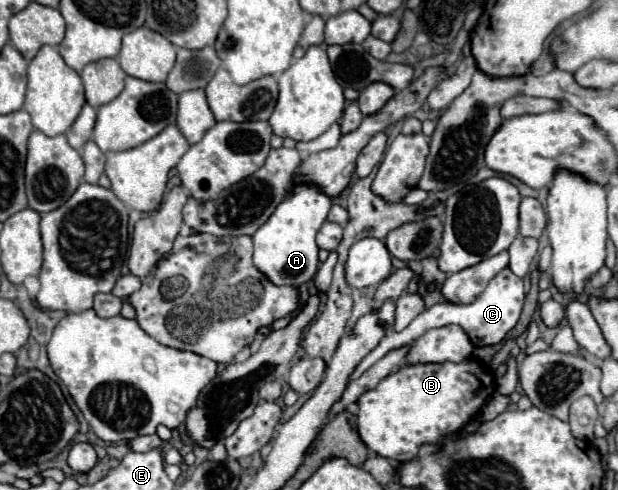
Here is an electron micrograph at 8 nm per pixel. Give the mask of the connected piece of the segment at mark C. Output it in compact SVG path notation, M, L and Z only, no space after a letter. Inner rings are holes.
M504 269L500 271L486 287L486 291L472 303L468 305L454 305L454 303L438 303L426 311L422 311L404 331L396 333L394 329L388 331L388 335L384 335L384 339L378 343L378 347L368 353L362 363L356 367L352 379L358 379L368 367L372 367L378 359L382 359L390 349L396 349L396 347L402 347L402 345L408 345L412 343L414 339L418 339L420 335L424 335L426 331L430 329L436 329L436 327L444 327L444 325L460 325L470 341L476 345L476 347L482 347L482 345L496 345L500 341L504 341L504 337L508 335L508 331L512 331L520 319L520 311L522 311L522 305L524 305L524 283L520 277L512 275L510 269Z

